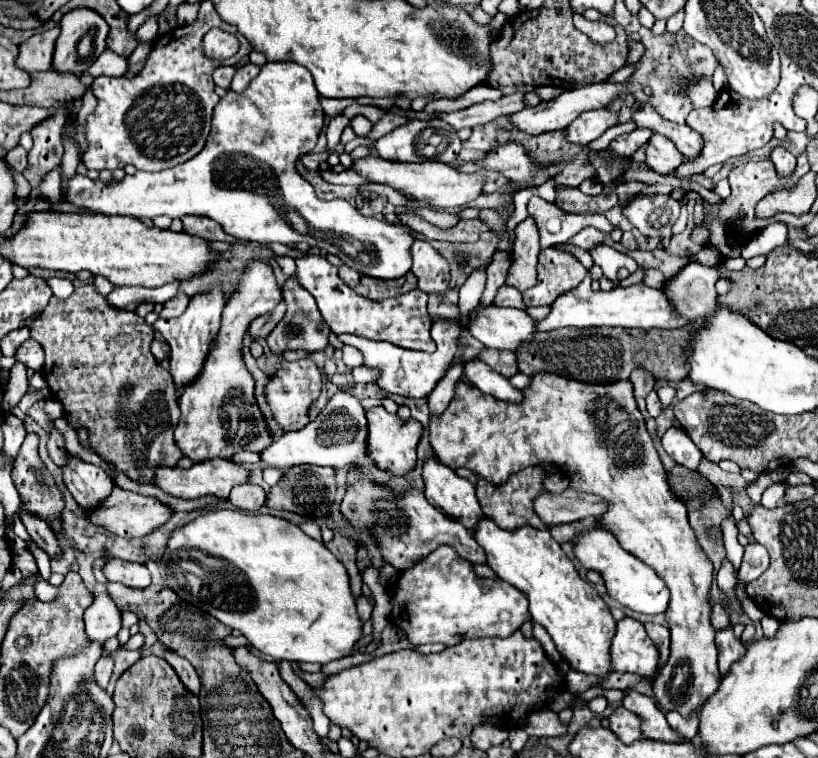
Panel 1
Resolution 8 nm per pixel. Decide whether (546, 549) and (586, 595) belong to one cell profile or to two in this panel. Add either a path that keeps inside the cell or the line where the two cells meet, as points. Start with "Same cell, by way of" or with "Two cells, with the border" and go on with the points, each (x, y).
Same cell, by way of (560, 577)

